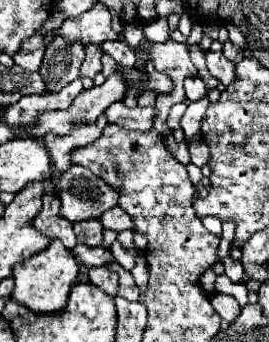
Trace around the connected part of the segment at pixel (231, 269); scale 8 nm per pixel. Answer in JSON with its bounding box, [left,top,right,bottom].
[223,256,245,283]

